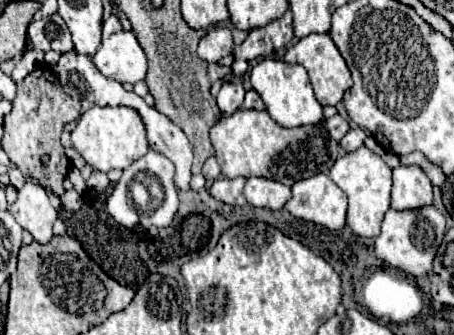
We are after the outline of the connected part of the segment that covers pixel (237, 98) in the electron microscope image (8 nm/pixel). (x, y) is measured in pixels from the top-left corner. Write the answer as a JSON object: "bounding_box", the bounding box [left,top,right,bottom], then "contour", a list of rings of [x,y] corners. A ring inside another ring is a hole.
{"bounding_box":[218,78,244,114],"contour":[[[234,78],[230,82],[224,82],[218,90],[218,108],[226,114],[236,112],[238,108],[242,108],[244,102],[244,88],[242,88],[242,80]]]}

